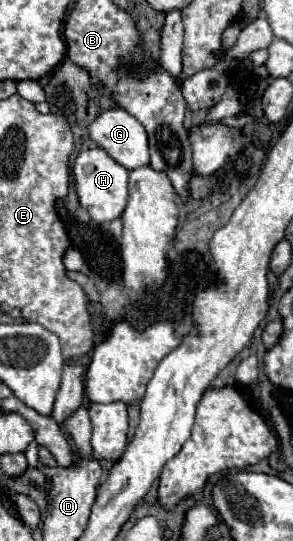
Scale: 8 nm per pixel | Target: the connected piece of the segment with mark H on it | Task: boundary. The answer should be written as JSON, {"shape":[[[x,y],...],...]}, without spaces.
{"shape":[[[94,147],[82,151],[74,161],[74,179],[82,209],[86,209],[96,223],[110,223],[122,215],[128,201],[128,169],[118,165],[104,149]]]}

